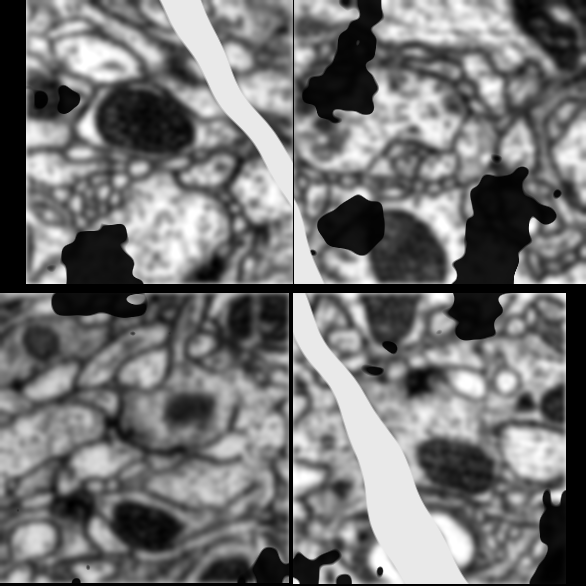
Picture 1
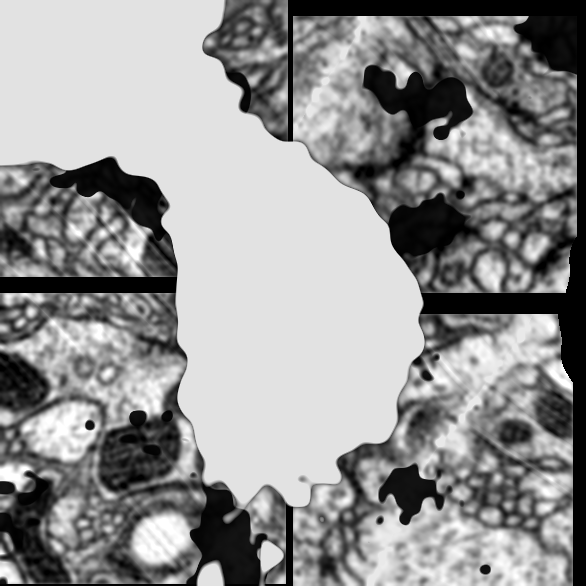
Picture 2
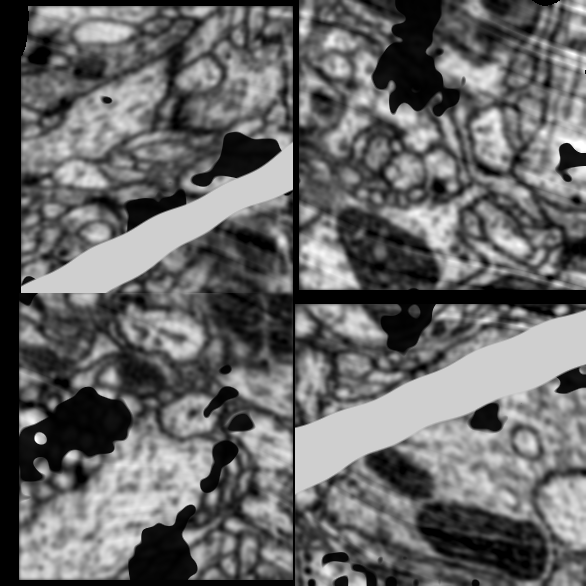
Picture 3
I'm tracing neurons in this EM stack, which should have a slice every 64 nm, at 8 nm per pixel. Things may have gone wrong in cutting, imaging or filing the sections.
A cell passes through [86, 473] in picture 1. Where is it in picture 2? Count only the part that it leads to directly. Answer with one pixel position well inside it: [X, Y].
[417, 181]

